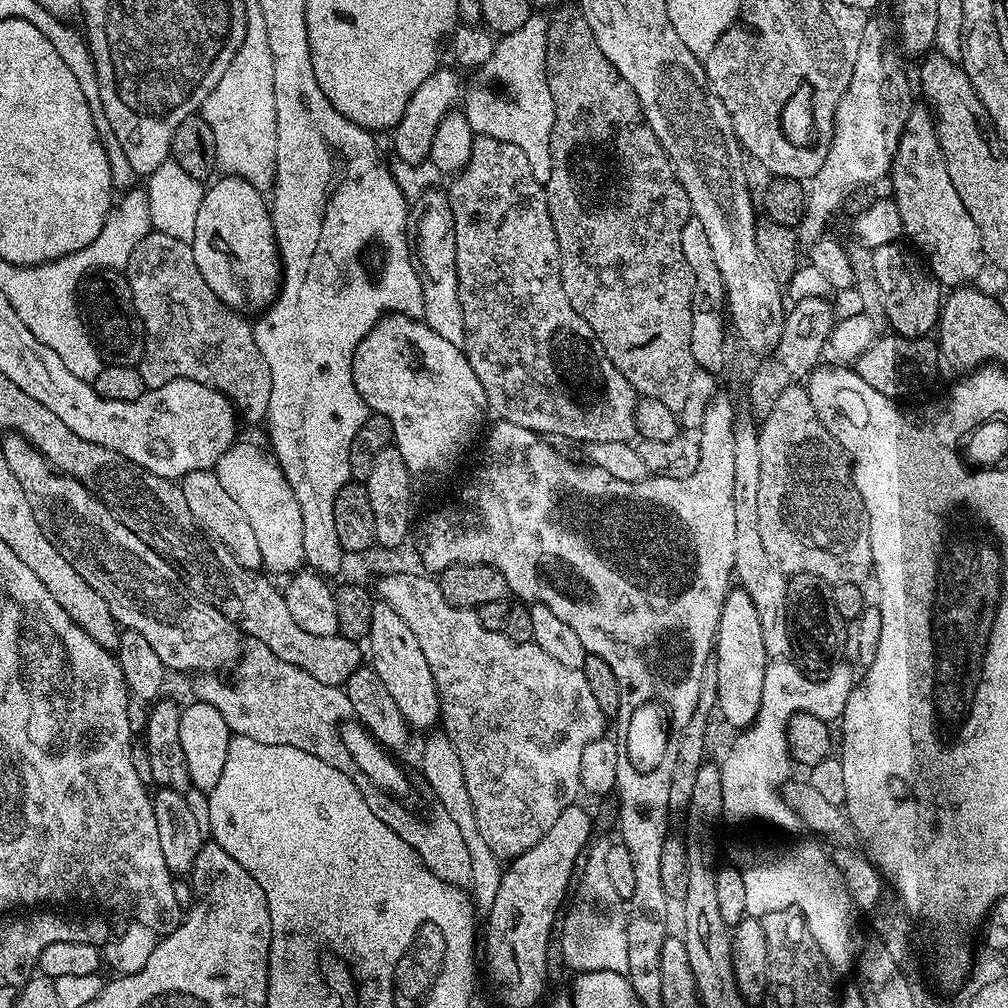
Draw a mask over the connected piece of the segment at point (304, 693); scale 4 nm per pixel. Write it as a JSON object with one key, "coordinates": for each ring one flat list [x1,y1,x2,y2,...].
{"coordinates":[[253,639,247,641,235,668,236,685,219,680,216,674,197,675,192,684,192,696,197,701,214,706,222,714,232,736,254,738,254,742,266,742,266,746,294,746,294,750,306,750,306,754,314,754,314,758,322,758,322,762,334,766,334,770,342,770,342,774,356,783,362,798,366,798,366,806,370,806,370,810,374,810,374,814,378,814,378,818,382,818,382,822,386,822,386,826,390,826,396,834,405,838,432,836,425,844,417,843,415,849,424,865,437,878,462,889,472,884,472,855,462,830,443,803,436,802,428,816,428,824,423,824,418,817,408,816,397,797,375,788,358,768,354,758,350,758,340,727,351,721,354,715,350,698,343,687,335,688,326,686,326,682,318,682,318,678,306,674,306,670,298,670,298,666,282,662,270,646,262,646]]}

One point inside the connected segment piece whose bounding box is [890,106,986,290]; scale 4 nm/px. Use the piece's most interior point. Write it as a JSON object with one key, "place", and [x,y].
{"place":[931,214]}

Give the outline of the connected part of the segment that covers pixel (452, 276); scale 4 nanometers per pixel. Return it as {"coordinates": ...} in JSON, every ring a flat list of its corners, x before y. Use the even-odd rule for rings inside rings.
{"coordinates":[[432,186,411,201,408,210,408,251,412,254,412,264,422,282,422,302,424,303,422,319,430,326,430,330,434,330,434,334,446,338,446,342,463,345,466,338,466,322,462,318,462,302,458,298,455,233,454,214,450,210,447,191,440,189,439,192,435,186]]}

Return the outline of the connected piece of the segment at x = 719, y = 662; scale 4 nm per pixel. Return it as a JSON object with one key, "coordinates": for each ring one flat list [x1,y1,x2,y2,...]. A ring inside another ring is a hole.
{"coordinates":[[733,587,722,602,722,614,716,631,714,672,716,668,716,704,725,722,735,730,749,728,754,722,758,706,762,706,762,678,766,678,769,662,754,601,744,588]]}

